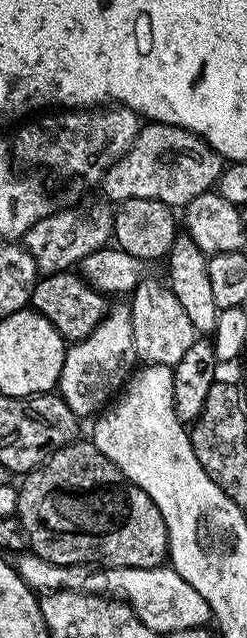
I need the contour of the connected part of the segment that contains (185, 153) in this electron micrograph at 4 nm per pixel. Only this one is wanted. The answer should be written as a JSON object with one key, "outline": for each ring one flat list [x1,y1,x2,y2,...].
{"outline":[[148,121,141,126,138,137,130,145,128,152,118,157,118,161,114,161,110,169,106,169,98,187,99,190,104,190,103,198,112,205,125,203,134,197,150,197,154,201,162,201,167,207,184,209,199,194,211,191,219,184,225,166,225,160,221,159,219,153,200,135,169,123]]}

